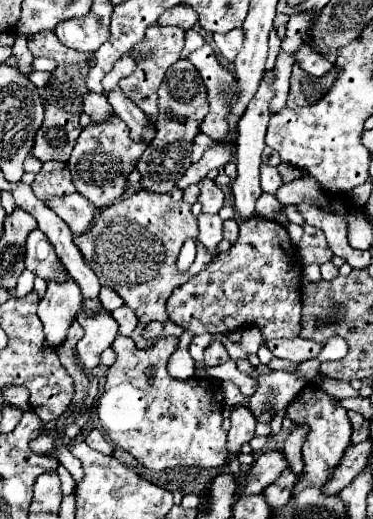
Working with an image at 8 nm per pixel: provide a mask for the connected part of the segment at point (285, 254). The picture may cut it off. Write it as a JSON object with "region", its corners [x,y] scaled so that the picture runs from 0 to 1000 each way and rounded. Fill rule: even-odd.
{"region":[[[678,414],[662,426],[641,426],[641,457],[619,480],[582,491],[534,530],[475,553],[453,572],[453,588],[469,588],[469,622],[517,645],[614,642],[689,626],[705,653],[791,653],[807,642],[807,526],[812,507],[769,441],[743,426]]]}

